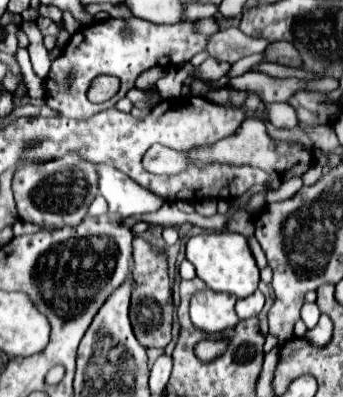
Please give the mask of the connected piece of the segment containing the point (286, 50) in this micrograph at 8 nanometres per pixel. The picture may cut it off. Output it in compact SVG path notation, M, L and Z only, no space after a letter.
M286 40L280 42L272 42L270 48L266 48L266 62L278 62L278 64L286 64L292 68L300 68L302 66L302 58L300 52Z

